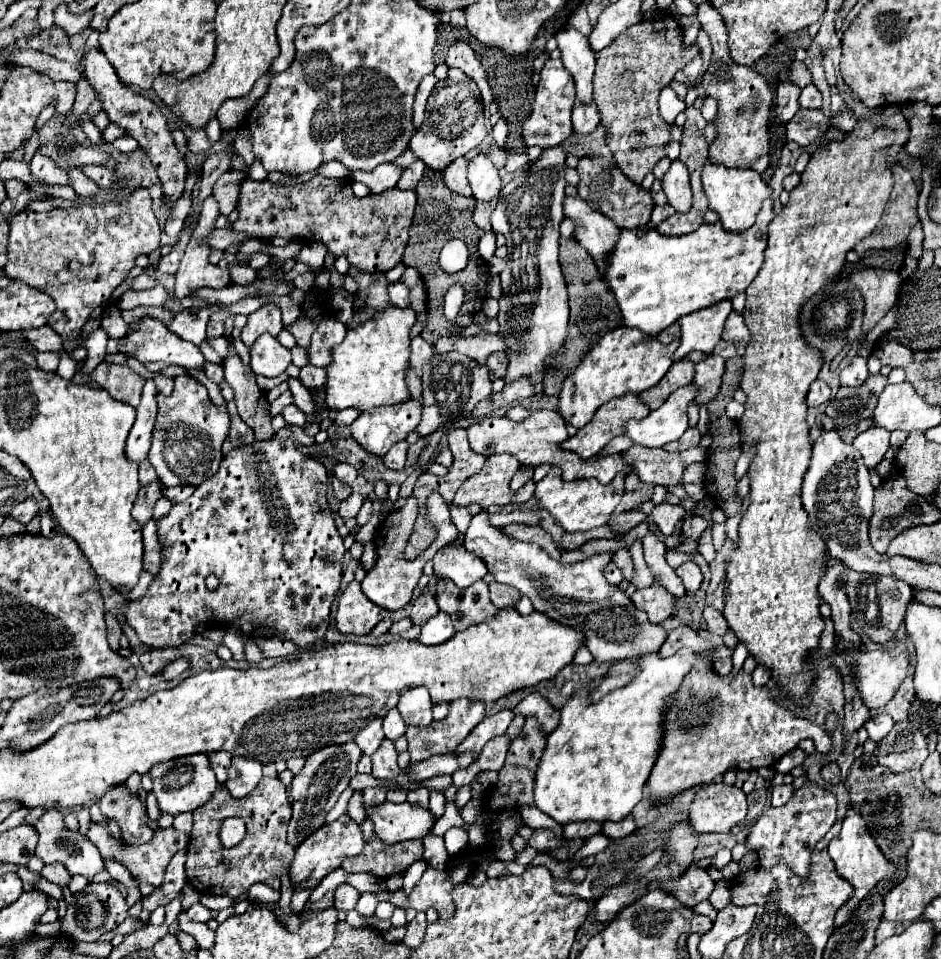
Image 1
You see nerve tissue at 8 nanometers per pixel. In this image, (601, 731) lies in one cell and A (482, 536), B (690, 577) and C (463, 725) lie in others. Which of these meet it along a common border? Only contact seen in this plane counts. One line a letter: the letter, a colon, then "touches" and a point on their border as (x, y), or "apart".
A: touches (647, 655)
B: apart
C: apart

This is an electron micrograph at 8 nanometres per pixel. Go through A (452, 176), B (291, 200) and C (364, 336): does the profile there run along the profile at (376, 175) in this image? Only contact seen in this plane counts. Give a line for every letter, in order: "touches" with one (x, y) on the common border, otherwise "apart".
A: apart
B: touches (383, 192)
C: apart

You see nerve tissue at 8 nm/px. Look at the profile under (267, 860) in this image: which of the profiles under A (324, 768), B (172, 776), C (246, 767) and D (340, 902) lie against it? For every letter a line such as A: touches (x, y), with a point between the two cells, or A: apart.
A: touches (289, 820)
B: touches (207, 800)
C: touches (244, 795)
D: apart

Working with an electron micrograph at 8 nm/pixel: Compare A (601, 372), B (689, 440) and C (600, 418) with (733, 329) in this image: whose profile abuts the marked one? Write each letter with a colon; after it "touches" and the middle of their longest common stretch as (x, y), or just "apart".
A: apart
B: apart
C: apart

